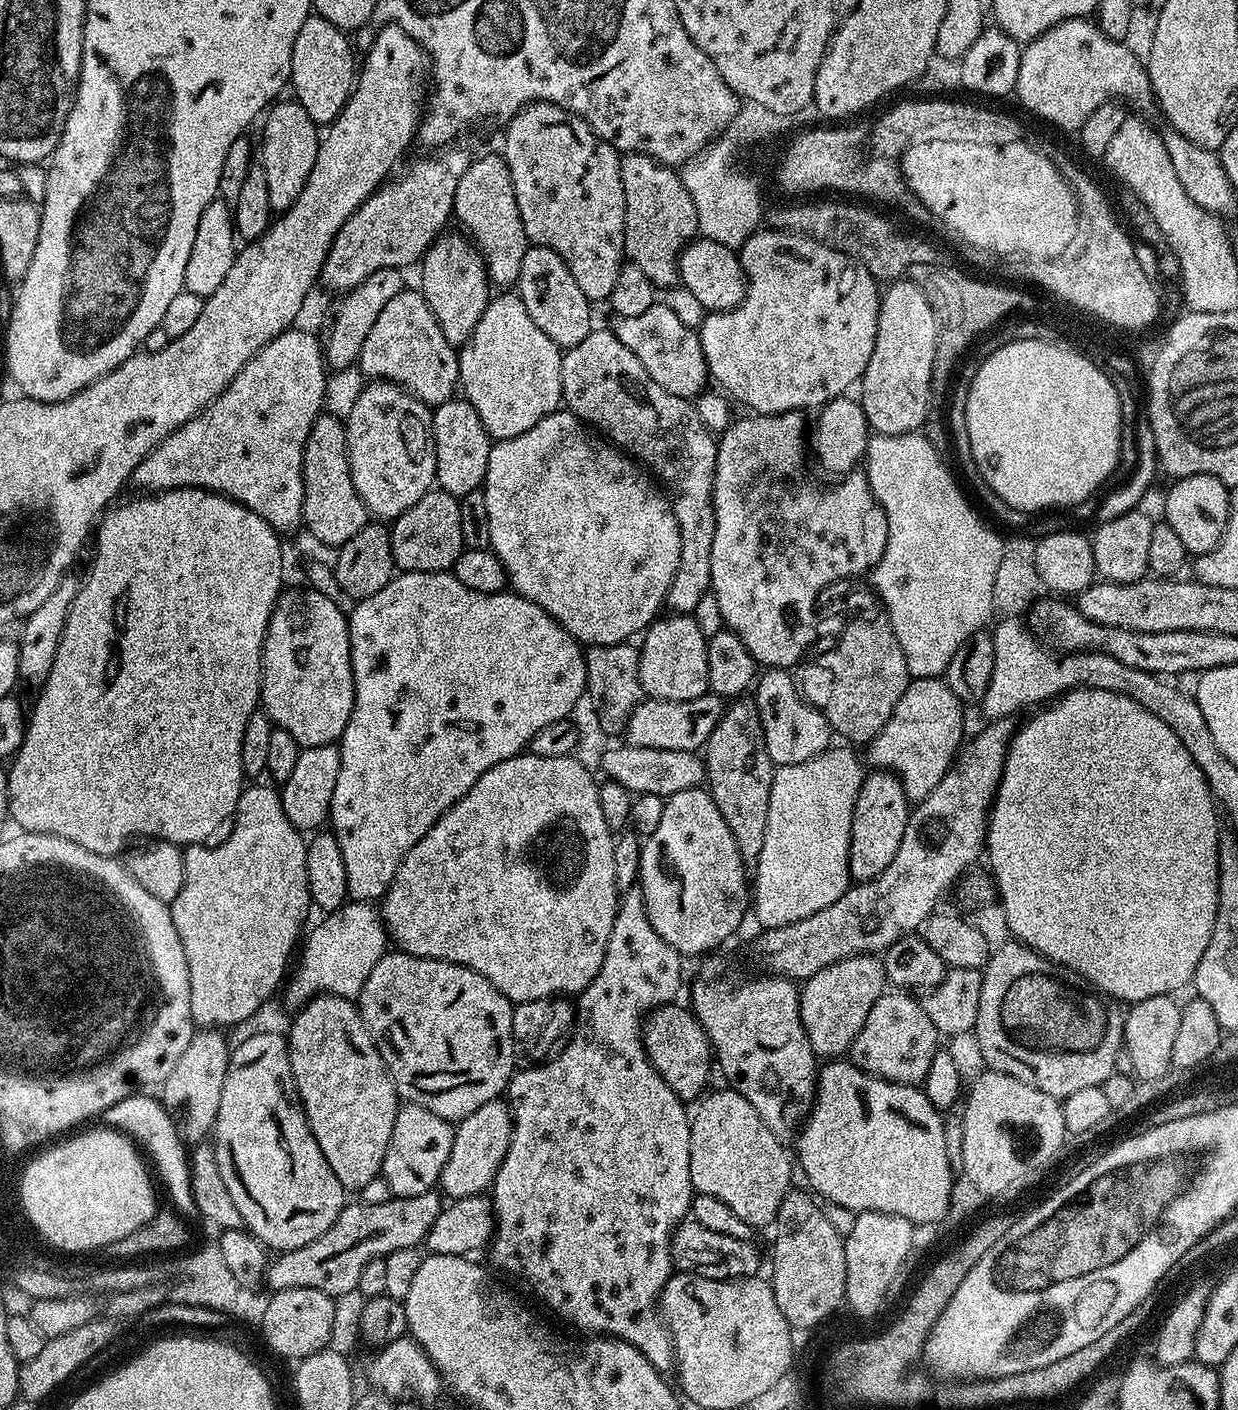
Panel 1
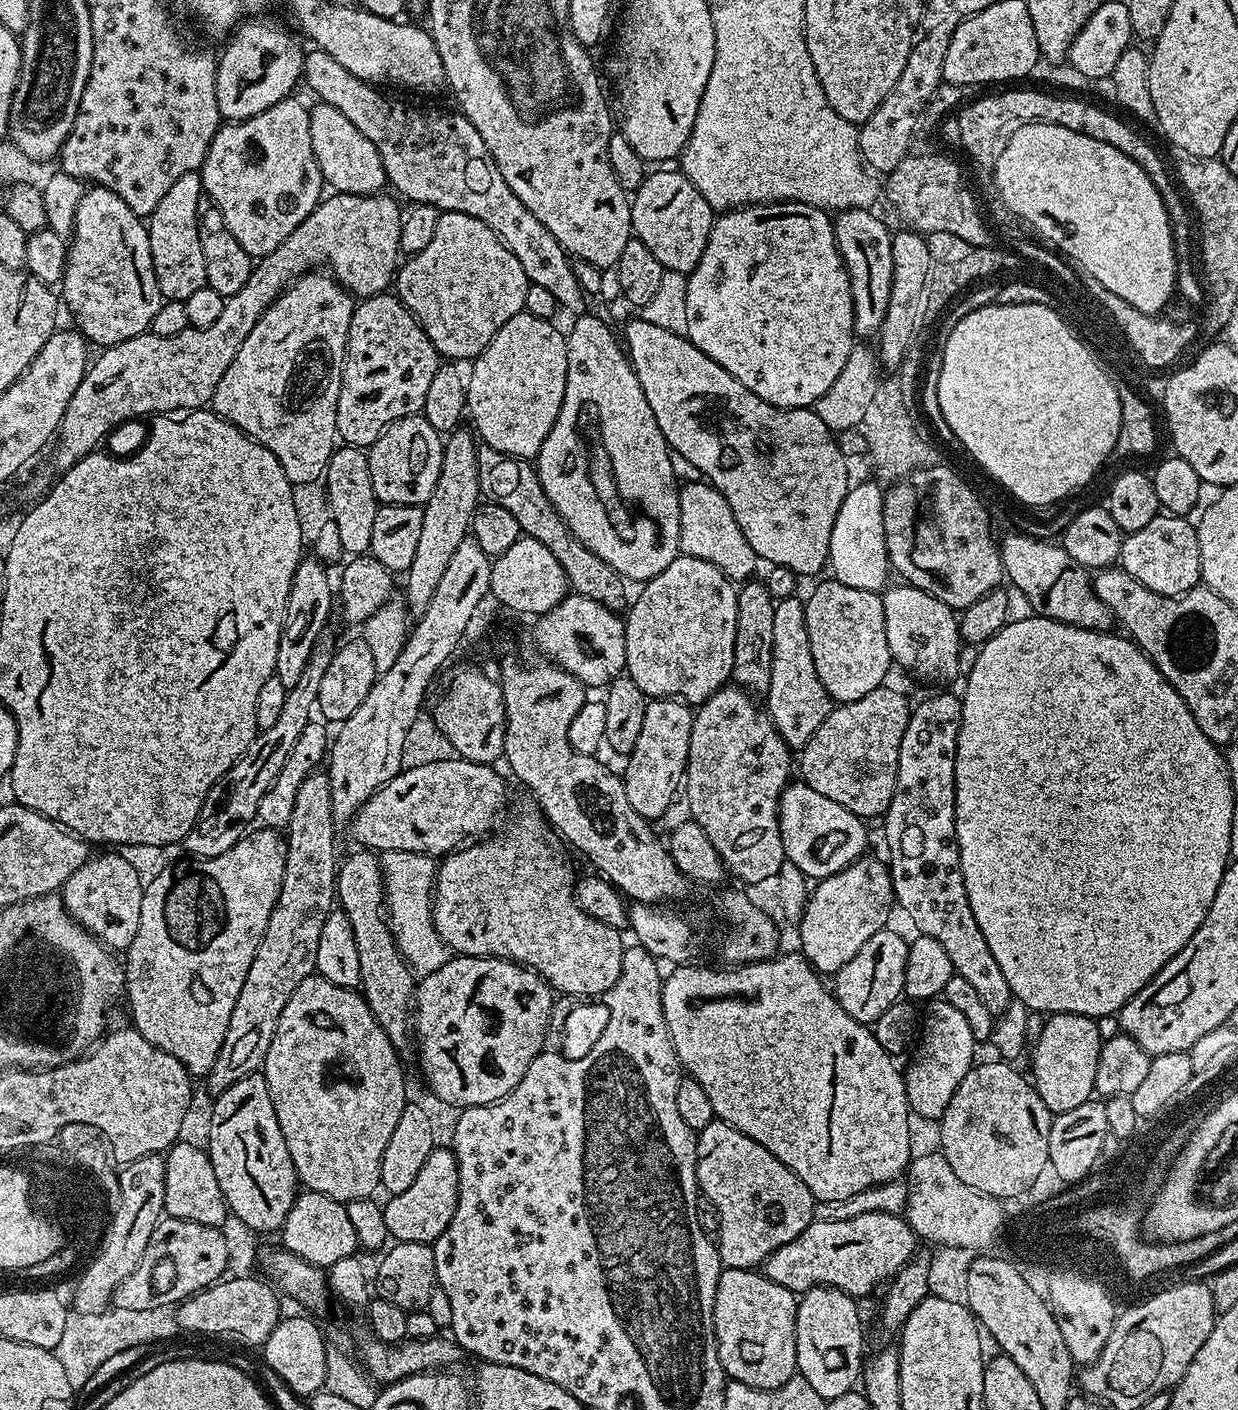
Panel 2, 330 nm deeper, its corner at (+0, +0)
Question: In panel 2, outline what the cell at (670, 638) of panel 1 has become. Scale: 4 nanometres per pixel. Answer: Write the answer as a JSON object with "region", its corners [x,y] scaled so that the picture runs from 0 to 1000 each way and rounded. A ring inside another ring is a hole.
{"region":[[[550,393],[547,394],[544,399],[541,399],[541,401],[538,401],[538,404],[535,404],[535,407],[532,407],[527,411],[523,412],[518,417],[520,418],[518,418],[517,423],[515,426],[513,423],[510,426],[509,430],[506,434],[506,439],[504,440],[504,449],[506,450],[506,470],[504,472],[506,478],[515,487],[515,489],[520,491],[521,494],[542,494],[552,497],[557,501],[568,499],[581,488],[586,487],[591,479],[591,473],[593,472],[593,450],[595,449],[595,442],[596,441],[595,415],[589,411],[588,408],[583,404],[580,404],[580,401],[577,401],[574,399],[567,399],[567,396]]]}

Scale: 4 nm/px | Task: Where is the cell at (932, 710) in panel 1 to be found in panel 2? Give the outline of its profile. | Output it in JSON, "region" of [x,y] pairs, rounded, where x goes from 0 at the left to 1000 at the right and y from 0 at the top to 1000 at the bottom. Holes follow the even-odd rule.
{"region":[[[712,487],[703,489],[703,492],[690,498],[675,499],[667,512],[664,512],[661,518],[658,518],[654,526],[651,526],[651,529],[645,533],[645,545],[646,542],[646,548],[649,550],[647,550],[649,555],[661,560],[661,563],[666,566],[677,569],[677,572],[683,572],[683,574],[695,580],[713,579],[722,566],[729,521],[732,521],[732,515],[737,503],[737,500],[733,499],[733,495],[725,489],[717,487]]]}

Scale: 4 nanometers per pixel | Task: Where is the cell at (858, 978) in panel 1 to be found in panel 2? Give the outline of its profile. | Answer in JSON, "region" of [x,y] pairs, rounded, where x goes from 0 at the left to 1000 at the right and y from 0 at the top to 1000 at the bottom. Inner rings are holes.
{"region":[[[715,657],[712,661],[706,662],[706,665],[703,665],[703,668],[700,668],[700,671],[696,671],[696,674],[693,674],[693,677],[690,677],[690,679],[687,679],[687,682],[683,682],[683,685],[680,685],[680,688],[674,691],[674,708],[680,713],[680,716],[687,719],[687,722],[690,722],[694,726],[704,728],[709,722],[712,722],[712,719],[716,719],[716,716],[719,716],[719,713],[725,711],[730,702],[733,670],[733,666],[729,667],[725,662],[720,661],[720,657]]]}

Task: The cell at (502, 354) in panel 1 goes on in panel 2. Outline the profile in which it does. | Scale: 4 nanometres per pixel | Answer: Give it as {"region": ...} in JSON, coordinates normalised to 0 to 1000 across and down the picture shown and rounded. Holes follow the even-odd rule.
{"region":[[[425,221],[415,223],[377,265],[377,294],[384,300],[387,311],[399,321],[432,325],[451,296],[459,270],[459,242],[447,230]]]}

